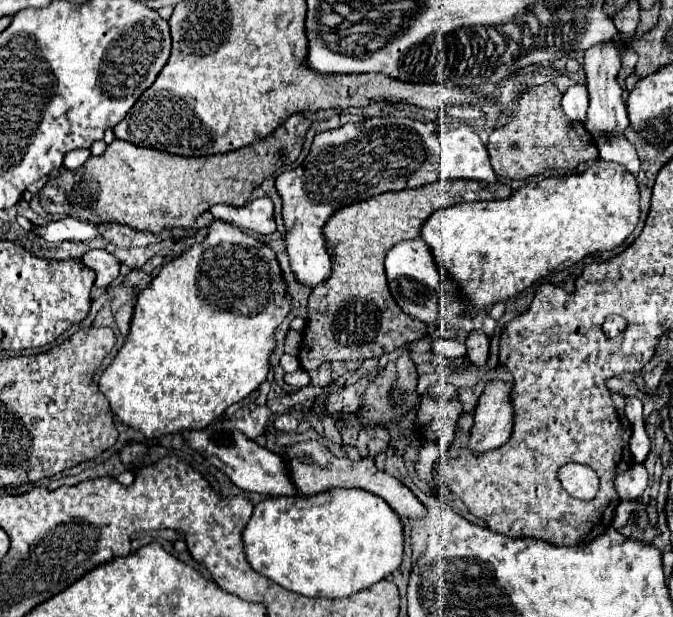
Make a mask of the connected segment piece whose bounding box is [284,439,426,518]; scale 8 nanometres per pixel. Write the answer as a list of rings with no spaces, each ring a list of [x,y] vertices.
[[[371,439],[368,442],[366,458],[354,462],[350,458],[336,458],[320,442],[306,440],[306,442],[284,446],[284,458],[288,464],[288,474],[292,478],[292,484],[298,490],[298,494],[304,494],[304,496],[320,494],[320,492],[326,492],[326,490],[336,488],[336,486],[340,486],[340,488],[362,488],[362,490],[368,490],[368,492],[384,498],[396,510],[396,514],[400,514],[404,518],[420,518],[426,514],[426,508],[420,504],[420,500],[398,478],[378,470],[374,464],[374,457],[386,450],[388,444],[389,442],[380,439]]]

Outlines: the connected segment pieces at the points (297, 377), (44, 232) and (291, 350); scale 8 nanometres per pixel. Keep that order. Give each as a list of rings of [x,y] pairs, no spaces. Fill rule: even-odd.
[[[296,370],[296,372],[292,372],[292,374],[286,374],[284,380],[286,380],[288,384],[292,384],[292,386],[298,386],[298,388],[304,388],[304,386],[310,382],[306,370]]]
[[[66,216],[62,220],[54,220],[54,222],[48,222],[44,226],[32,226],[32,234],[38,240],[44,240],[48,244],[60,244],[60,242],[66,242],[66,240],[80,240],[80,242],[92,240],[104,228],[106,228],[106,224],[92,226],[88,222],[80,222],[72,216]]]
[[[288,330],[288,334],[286,334],[286,354],[296,356],[298,354],[298,346],[300,346],[300,332]]]

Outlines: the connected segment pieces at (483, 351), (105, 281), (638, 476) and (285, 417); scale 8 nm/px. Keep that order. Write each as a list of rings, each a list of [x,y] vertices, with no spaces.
[[[472,330],[466,338],[466,356],[472,364],[476,366],[484,366],[486,360],[488,360],[488,346],[490,346],[490,340],[488,336],[482,332],[482,330]]]
[[[90,250],[82,260],[96,272],[96,286],[102,290],[106,290],[120,276],[120,260],[106,250]]]
[[[634,464],[632,470],[616,476],[616,488],[618,488],[618,496],[622,500],[628,498],[640,498],[642,492],[648,486],[648,472],[644,468],[644,464]]]
[[[282,414],[274,420],[274,428],[280,430],[280,432],[294,432],[296,426],[298,426],[298,420],[292,418],[290,414]]]

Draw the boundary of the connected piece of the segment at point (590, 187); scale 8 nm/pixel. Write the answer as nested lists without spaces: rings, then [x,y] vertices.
[[[596,160],[592,166],[588,166],[584,172],[580,174],[572,174],[572,176],[560,176],[560,178],[546,178],[540,184],[524,184],[520,186],[512,196],[504,198],[504,200],[480,200],[480,202],[464,202],[464,204],[456,204],[456,206],[448,206],[442,208],[438,212],[434,212],[426,224],[422,226],[422,238],[426,240],[426,244],[432,248],[434,258],[438,260],[438,264],[442,266],[444,272],[448,272],[464,290],[464,294],[468,296],[470,304],[474,310],[482,310],[484,306],[490,306],[498,300],[506,300],[522,290],[526,290],[528,286],[532,286],[538,278],[544,278],[546,274],[550,274],[552,270],[556,270],[558,266],[566,264],[566,262],[578,262],[588,254],[594,252],[603,252],[612,250],[624,243],[628,236],[636,228],[640,220],[640,184],[638,178],[632,176],[622,164],[616,162],[606,162],[606,160]]]

